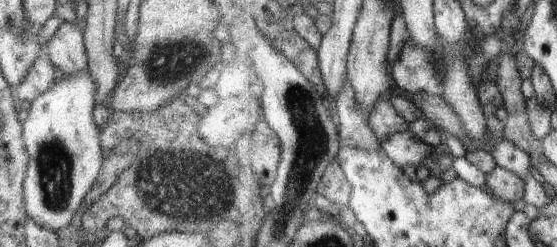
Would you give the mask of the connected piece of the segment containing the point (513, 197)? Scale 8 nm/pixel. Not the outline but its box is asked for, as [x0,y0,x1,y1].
[487,166,527,203]

